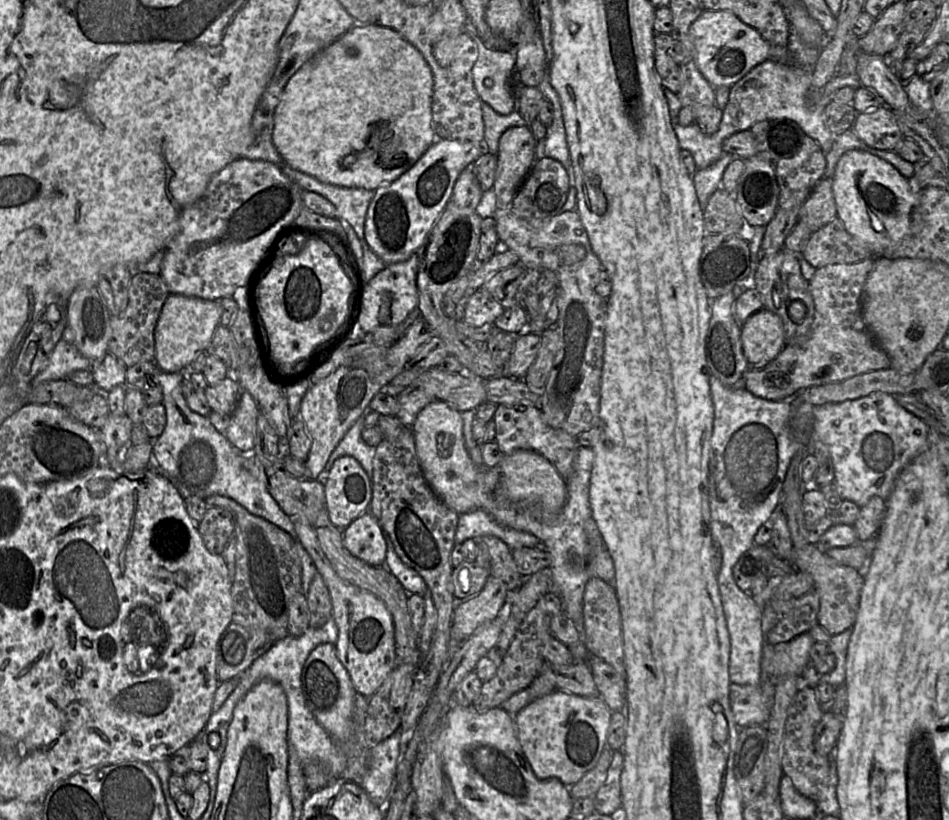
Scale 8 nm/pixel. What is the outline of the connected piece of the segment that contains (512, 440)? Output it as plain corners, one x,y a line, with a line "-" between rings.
530,403
500,404
493,420
496,426
495,442
504,454
519,449
533,450
544,456
558,470
563,479
568,480
573,473
577,451
580,445
577,436
562,429
554,429
543,420
541,410

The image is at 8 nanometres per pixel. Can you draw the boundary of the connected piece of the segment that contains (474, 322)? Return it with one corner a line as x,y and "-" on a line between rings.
482,287
468,299
463,321
471,326
481,327
492,324
503,315
504,306

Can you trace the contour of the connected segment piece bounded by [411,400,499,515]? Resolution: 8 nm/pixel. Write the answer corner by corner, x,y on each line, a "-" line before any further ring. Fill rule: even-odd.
434,400
420,411
411,429
424,478
435,494
459,515
484,509
494,496
499,472
497,467
484,468
471,460
465,447
461,412

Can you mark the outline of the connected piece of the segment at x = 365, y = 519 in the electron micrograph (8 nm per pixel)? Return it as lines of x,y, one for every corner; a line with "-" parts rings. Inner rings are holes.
371,513
361,514
343,530
343,544
353,556
367,564
384,566
387,543
381,525

